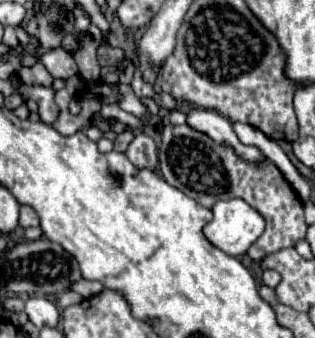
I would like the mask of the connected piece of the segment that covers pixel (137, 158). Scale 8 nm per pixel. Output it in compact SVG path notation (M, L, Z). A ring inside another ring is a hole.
M145 133L135 135L135 139L129 143L125 153L135 163L135 167L149 167L149 169L157 167L157 147L155 147L155 141L149 135L145 135Z

